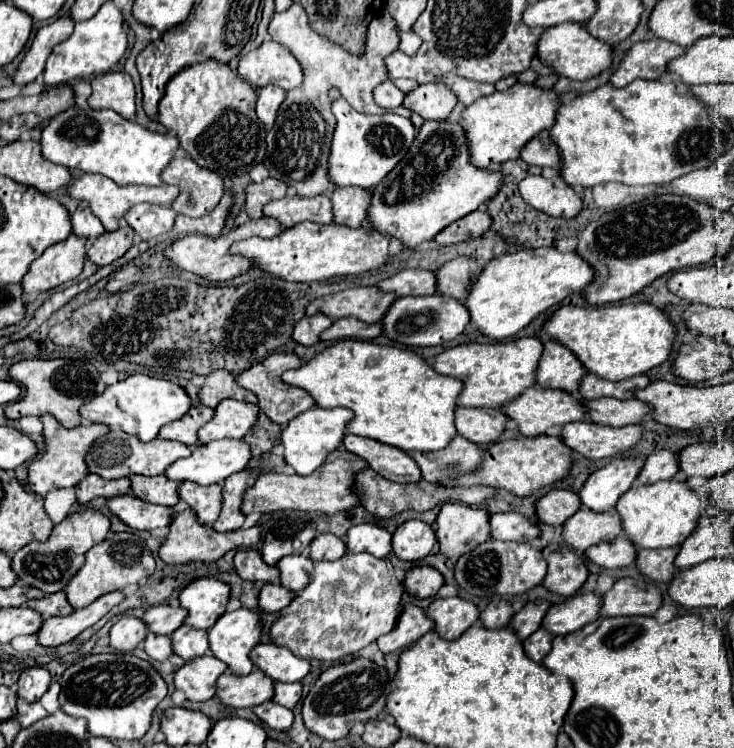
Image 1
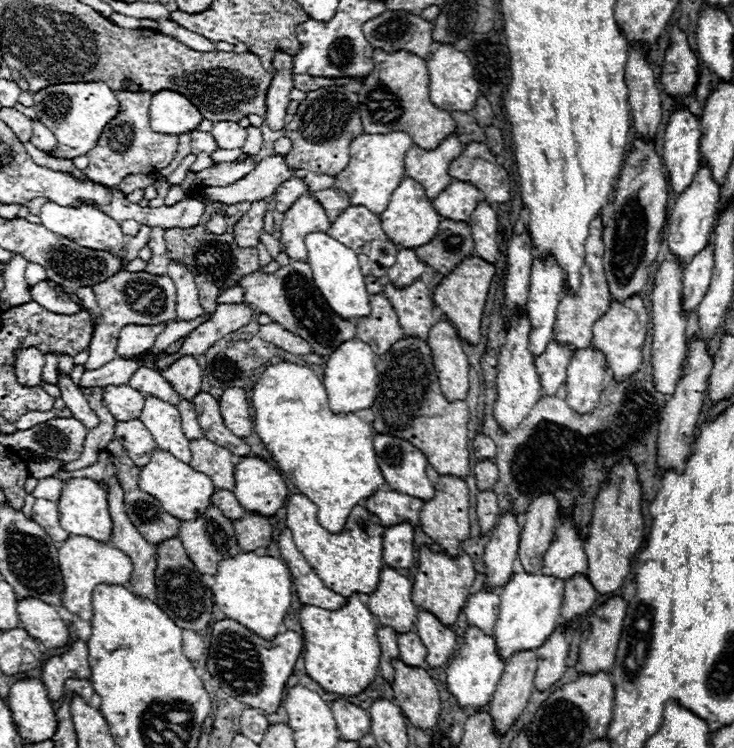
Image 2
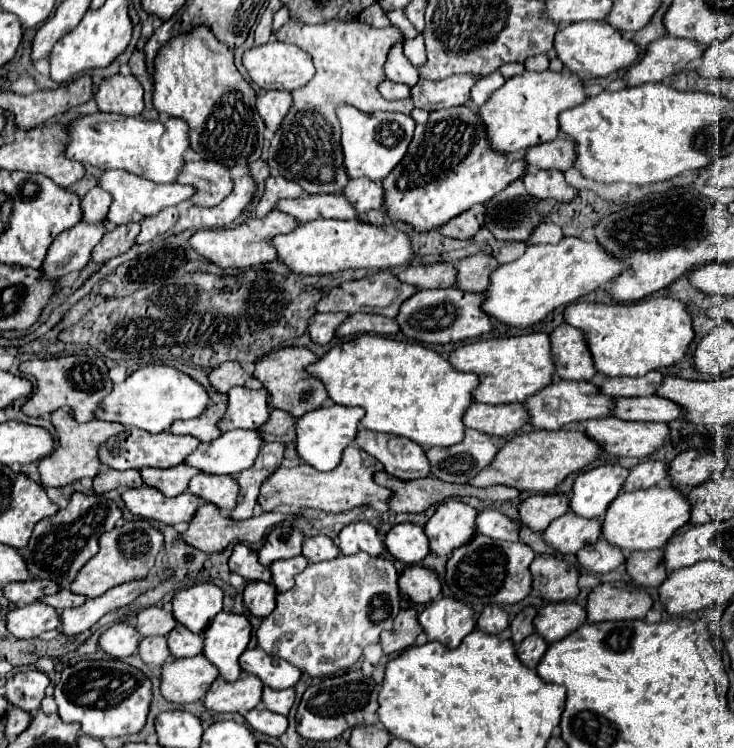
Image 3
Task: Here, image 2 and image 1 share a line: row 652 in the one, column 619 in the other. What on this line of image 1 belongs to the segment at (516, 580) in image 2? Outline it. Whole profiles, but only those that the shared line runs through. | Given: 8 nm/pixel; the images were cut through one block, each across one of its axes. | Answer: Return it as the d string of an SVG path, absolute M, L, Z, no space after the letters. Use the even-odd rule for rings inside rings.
M662 480L648 486L632 486L616 504L622 514L624 532L638 548L670 548L682 544L694 530L700 518L700 500L686 482Z

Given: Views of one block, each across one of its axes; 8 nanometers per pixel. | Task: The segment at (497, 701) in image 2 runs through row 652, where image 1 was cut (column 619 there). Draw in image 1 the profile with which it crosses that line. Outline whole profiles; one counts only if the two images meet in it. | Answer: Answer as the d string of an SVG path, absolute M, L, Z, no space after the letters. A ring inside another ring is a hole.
M580 508L566 524L564 524L564 540L568 546L584 552L586 548L608 542L616 536L620 536L622 530L622 518L616 510L608 512L594 512Z

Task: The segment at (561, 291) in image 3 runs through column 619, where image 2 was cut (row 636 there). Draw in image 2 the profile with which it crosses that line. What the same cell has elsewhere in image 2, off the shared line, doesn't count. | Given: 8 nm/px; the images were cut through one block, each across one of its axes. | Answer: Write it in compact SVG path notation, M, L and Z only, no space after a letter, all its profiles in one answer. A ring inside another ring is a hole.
M244 552L230 560L222 560L212 594L214 602L228 618L238 620L238 624L244 624L258 636L272 640L278 634L278 628L292 604L292 576L280 560Z

